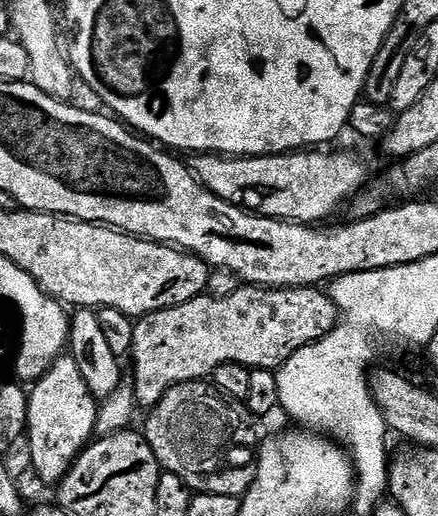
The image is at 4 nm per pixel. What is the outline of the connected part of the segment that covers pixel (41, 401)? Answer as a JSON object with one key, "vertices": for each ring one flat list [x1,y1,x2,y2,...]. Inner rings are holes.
{"vertices":[[69,353,60,355,55,364,35,380,27,397,25,439,29,444,34,474,39,474,51,485,67,476,71,464,92,442,99,409,100,404,89,393,89,385,85,385,75,358]]}

